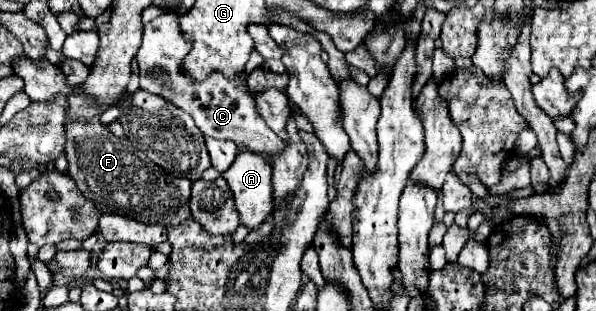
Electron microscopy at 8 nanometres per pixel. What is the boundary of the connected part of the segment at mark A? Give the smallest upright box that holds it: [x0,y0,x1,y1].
[222,152,272,228]

